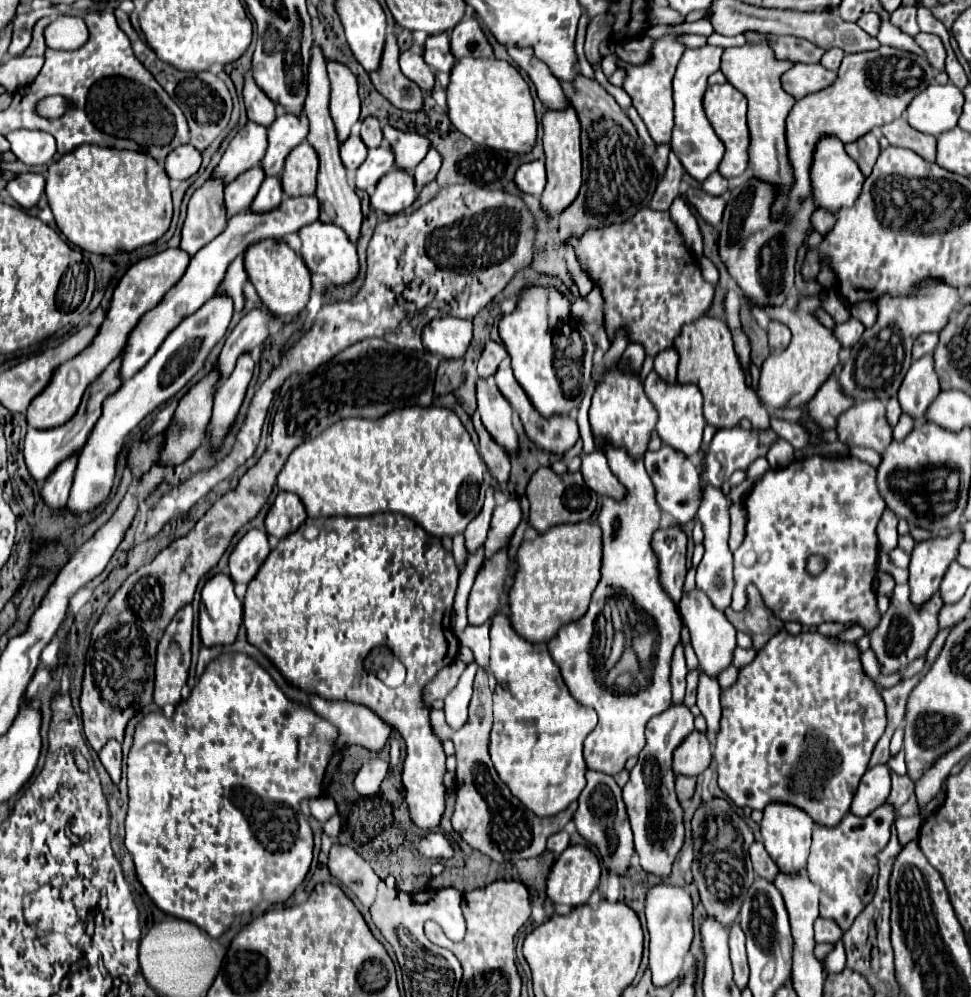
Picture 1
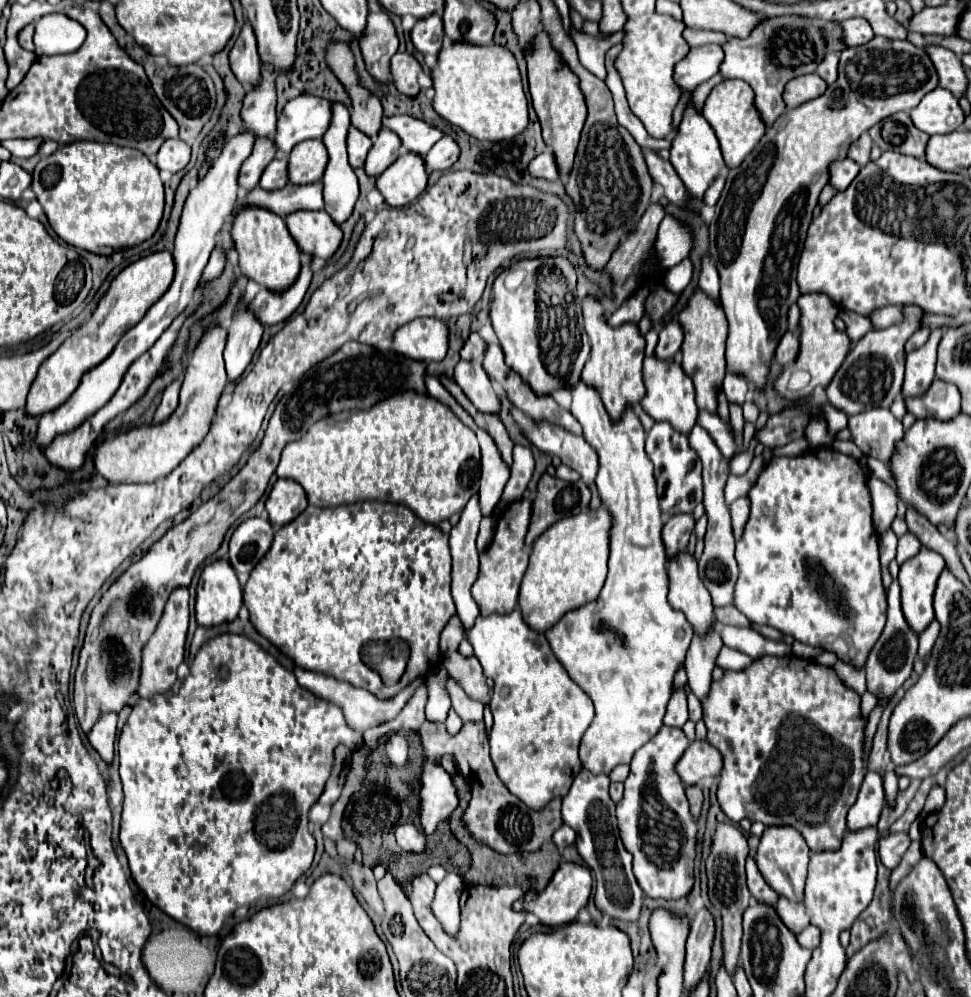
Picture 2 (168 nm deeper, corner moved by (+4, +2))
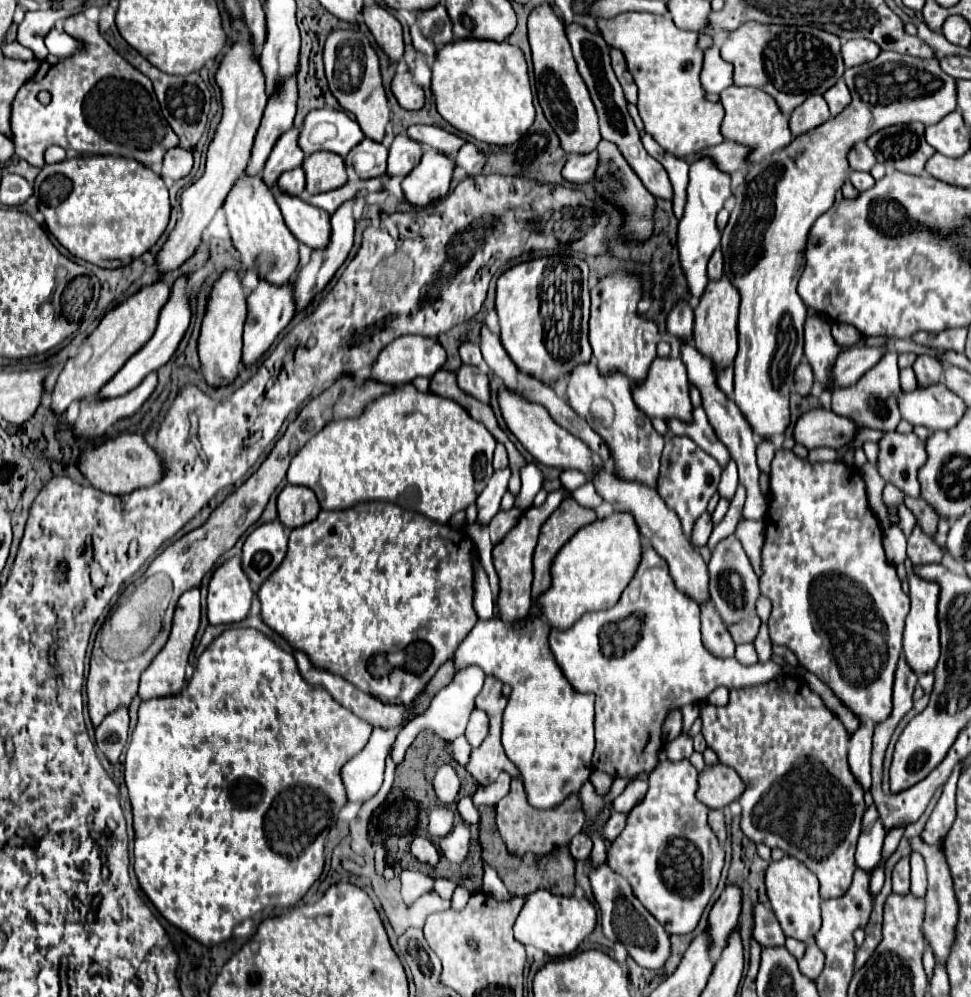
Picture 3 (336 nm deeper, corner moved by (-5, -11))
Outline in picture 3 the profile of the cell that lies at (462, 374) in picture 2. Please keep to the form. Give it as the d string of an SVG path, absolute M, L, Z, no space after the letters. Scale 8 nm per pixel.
M463 365L457 371L457 383L459 387L469 393L471 397L475 397L481 403L489 403L491 393L489 393L489 377L485 373L481 373L477 367L473 365Z

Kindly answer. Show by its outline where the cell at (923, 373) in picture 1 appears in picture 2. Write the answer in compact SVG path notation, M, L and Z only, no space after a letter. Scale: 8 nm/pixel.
M932 330L928 342L906 356L906 378L904 378L904 396L922 396L934 380L936 348L942 338L942 330Z

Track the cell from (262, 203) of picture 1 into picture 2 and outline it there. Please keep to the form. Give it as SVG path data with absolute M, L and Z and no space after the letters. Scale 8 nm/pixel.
M274 158L262 178L260 178L260 188L264 190L276 190L276 188L284 188L288 184L288 160L286 158Z

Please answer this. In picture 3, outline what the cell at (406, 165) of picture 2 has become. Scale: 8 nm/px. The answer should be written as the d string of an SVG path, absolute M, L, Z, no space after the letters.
M425 149L421 163L403 179L403 195L413 207L425 207L435 199L441 199L449 191L451 173L455 163L451 157L433 149Z

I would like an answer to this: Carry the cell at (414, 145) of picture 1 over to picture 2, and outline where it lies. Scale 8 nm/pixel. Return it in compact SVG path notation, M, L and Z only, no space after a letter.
M406 114L384 118L384 126L394 130L402 138L402 146L406 150L416 152L420 156L426 156L426 152L444 136L438 128Z

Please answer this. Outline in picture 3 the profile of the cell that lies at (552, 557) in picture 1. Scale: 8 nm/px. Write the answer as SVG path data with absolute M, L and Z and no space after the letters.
M613 513L579 529L553 559L551 585L537 597L537 609L555 629L569 629L583 613L613 607L641 559L641 535L629 513Z

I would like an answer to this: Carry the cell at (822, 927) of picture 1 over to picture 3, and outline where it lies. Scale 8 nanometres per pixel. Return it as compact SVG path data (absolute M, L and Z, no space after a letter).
M809 945L803 959L799 961L799 969L801 973L805 973L809 979L817 979L821 969L825 965L825 955L821 953L821 949L817 949L817 945Z

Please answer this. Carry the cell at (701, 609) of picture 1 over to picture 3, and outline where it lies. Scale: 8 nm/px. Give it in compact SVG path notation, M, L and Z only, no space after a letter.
M599 467L599 473L595 473L595 477L591 481L595 483L597 493L607 503L611 503L615 511L625 511L625 513L633 515L641 537L647 537L647 541L653 545L653 549L669 563L669 571L671 571L671 577L673 577L677 589L681 593L685 593L689 599L695 599L697 605L701 605L701 601L711 601L707 565L701 559L701 555L695 551L695 547L689 543L689 539L683 535L679 517L665 505L665 501L659 497L659 493L641 483L621 481L613 473L603 471L601 467Z

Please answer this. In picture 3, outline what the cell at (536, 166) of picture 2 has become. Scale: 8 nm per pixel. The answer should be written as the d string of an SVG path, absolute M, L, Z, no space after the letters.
M593 151L589 155L569 155L561 175L565 181L569 181L573 185L583 185L589 179L593 179L595 165L597 165L597 151Z

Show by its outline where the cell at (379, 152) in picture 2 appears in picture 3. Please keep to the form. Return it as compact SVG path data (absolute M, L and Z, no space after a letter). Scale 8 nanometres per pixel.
M397 135L389 147L387 159L387 175L389 177L405 177L409 171L421 161L421 145L405 135Z

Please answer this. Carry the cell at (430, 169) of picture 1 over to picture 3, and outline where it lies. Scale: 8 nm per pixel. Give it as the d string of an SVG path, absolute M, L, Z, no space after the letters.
M465 143L465 145L459 149L459 153L455 155L455 167L465 169L469 175L477 175L477 173L481 171L483 163L485 163L485 157L483 157L483 155L477 151L477 147L471 145L471 143Z

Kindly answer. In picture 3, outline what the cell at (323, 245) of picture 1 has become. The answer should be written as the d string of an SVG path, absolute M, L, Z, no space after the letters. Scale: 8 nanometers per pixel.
M279 191L275 193L275 199L283 213L285 225L295 235L295 239L311 249L323 249L329 243L331 223L323 209L317 209L299 197L291 197Z

